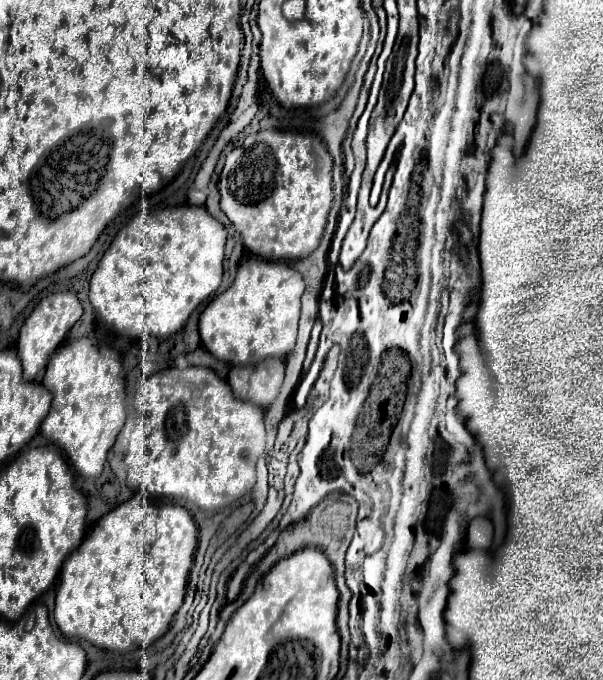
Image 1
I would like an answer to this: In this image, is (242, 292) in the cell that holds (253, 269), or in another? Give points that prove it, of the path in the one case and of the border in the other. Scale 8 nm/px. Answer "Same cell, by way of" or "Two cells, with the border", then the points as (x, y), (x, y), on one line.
Same cell, by way of (245, 269)

